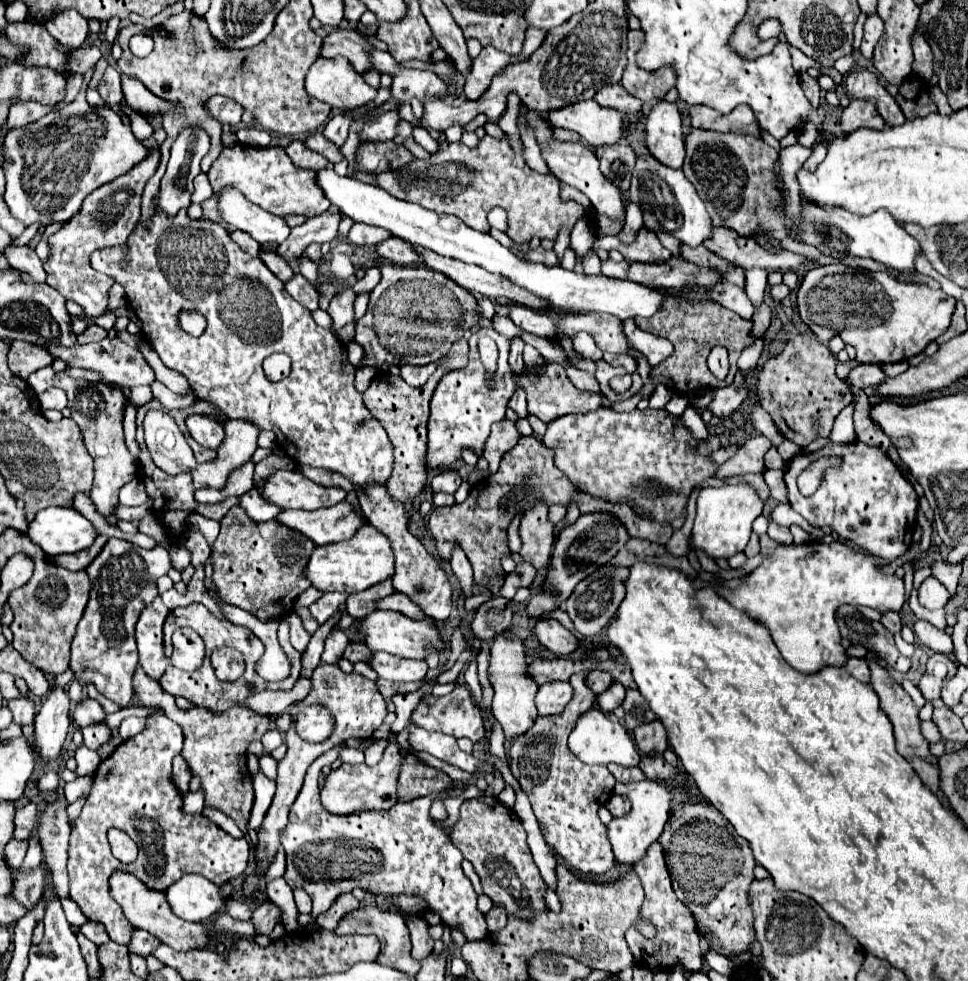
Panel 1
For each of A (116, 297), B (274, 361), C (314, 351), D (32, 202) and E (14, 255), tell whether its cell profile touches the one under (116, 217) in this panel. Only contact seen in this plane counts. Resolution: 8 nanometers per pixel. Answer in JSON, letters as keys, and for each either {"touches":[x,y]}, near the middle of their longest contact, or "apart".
{"A":{"touches":[107,294]},"B":"apart","C":{"touches":[106,247]},"D":{"touches":[107,183]},"E":{"touches":[45,271]}}

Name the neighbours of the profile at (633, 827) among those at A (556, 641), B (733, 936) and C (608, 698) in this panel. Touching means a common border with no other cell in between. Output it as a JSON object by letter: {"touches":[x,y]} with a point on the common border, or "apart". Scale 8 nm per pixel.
{"A":"apart","B":{"touches":[664,825]},"C":"apart"}

